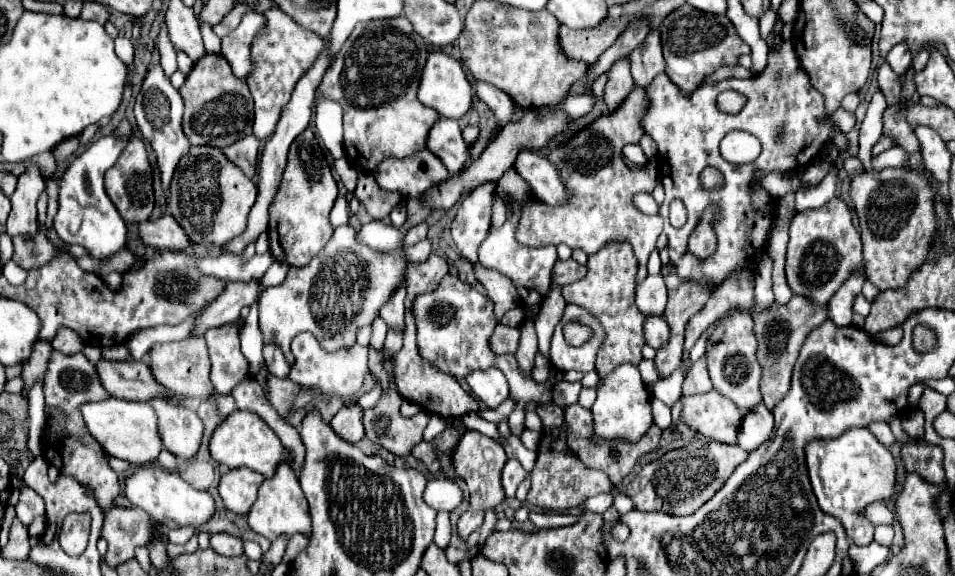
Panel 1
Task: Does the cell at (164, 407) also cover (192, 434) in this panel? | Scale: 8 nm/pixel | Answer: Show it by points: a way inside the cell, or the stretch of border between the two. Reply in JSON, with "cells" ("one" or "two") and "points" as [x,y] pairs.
{"cells":"one","points":[[181,424]]}

